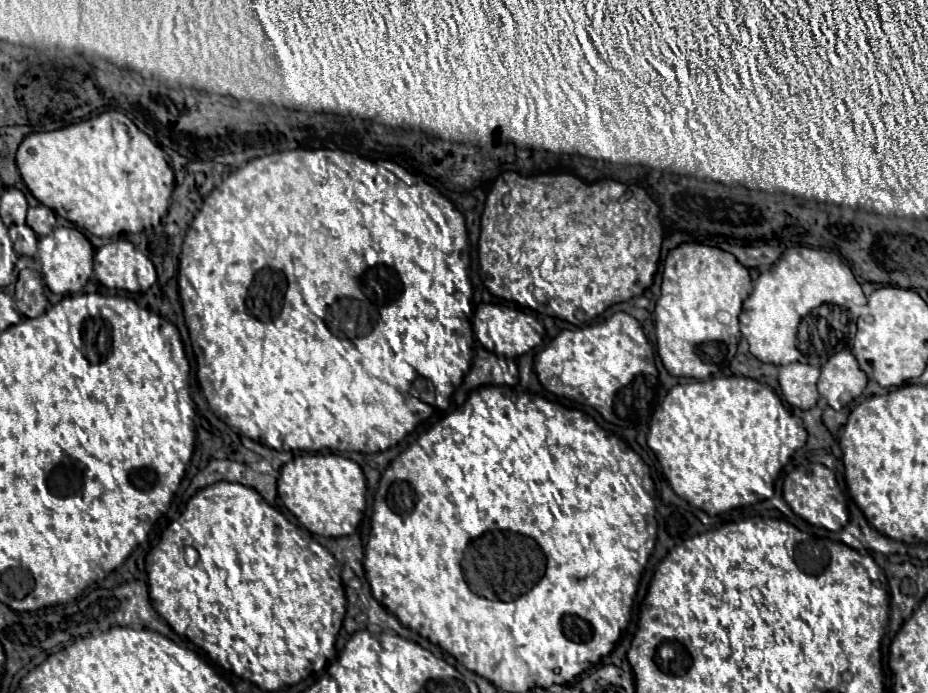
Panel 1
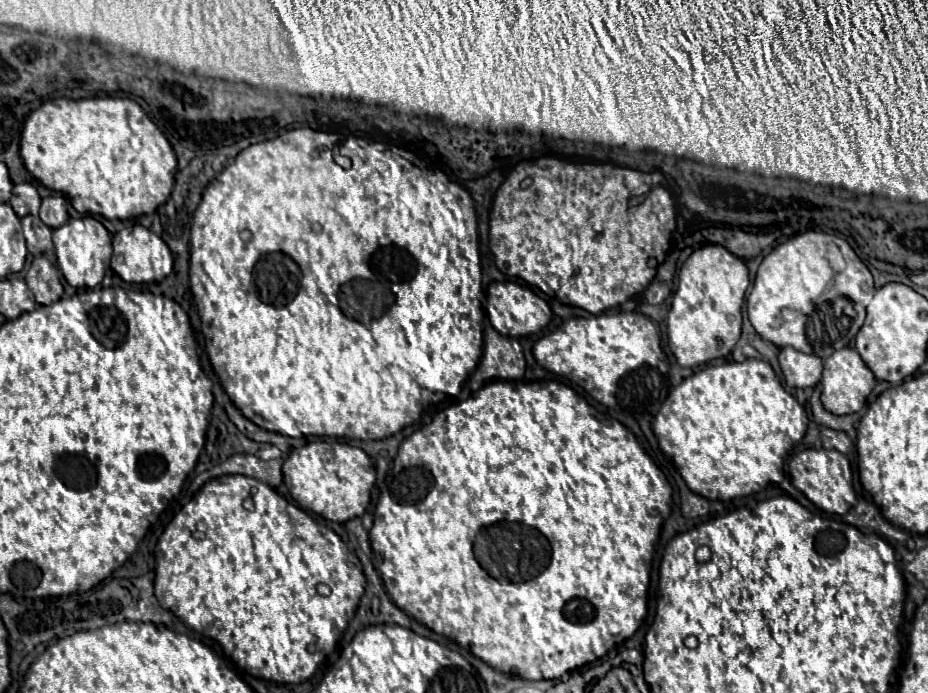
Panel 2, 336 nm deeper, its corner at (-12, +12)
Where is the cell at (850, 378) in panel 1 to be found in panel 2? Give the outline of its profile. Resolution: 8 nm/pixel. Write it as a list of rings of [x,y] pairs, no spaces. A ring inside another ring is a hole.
[[[840,348],[830,358],[824,360],[822,372],[822,404],[832,414],[852,414],[858,412],[864,404],[868,394],[872,392],[876,378],[872,370],[866,366],[862,356],[854,348]]]

